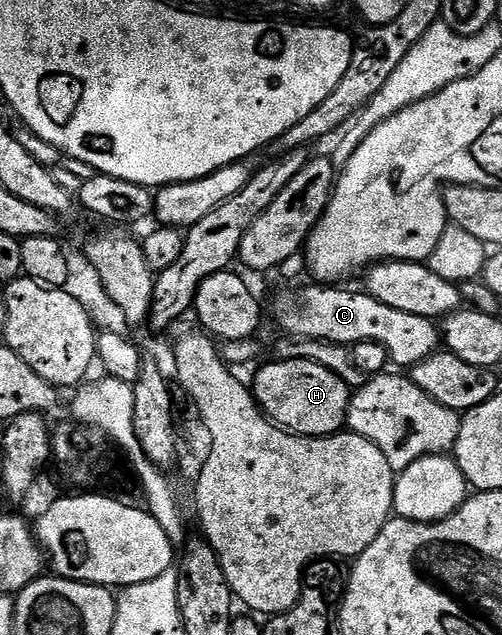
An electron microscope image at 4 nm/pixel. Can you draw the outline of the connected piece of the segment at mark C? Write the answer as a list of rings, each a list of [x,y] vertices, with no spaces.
[[[312,285],[302,291],[289,291],[273,303],[273,319],[286,336],[294,339],[318,339],[324,343],[352,345],[359,341],[375,341],[387,349],[390,360],[401,369],[415,366],[431,357],[442,346],[441,329],[434,320],[402,313],[375,301],[364,290],[340,291],[337,285]]]

